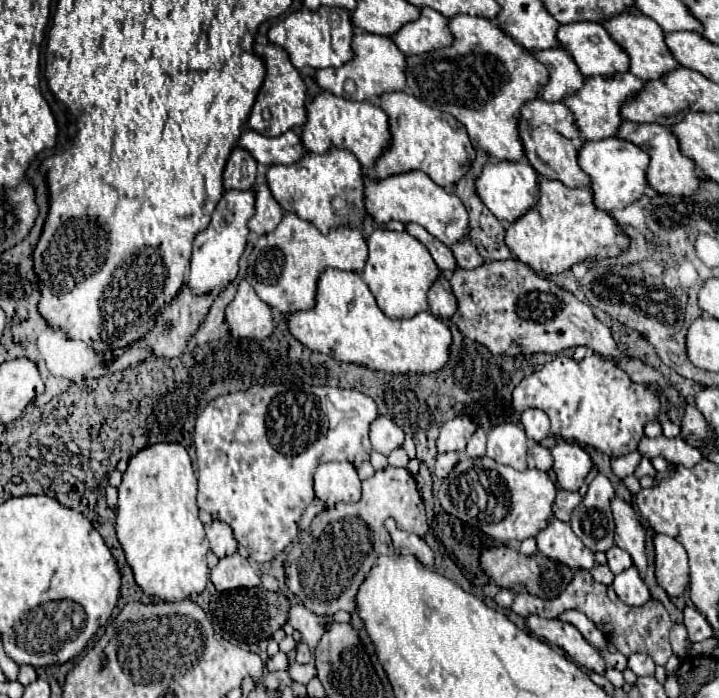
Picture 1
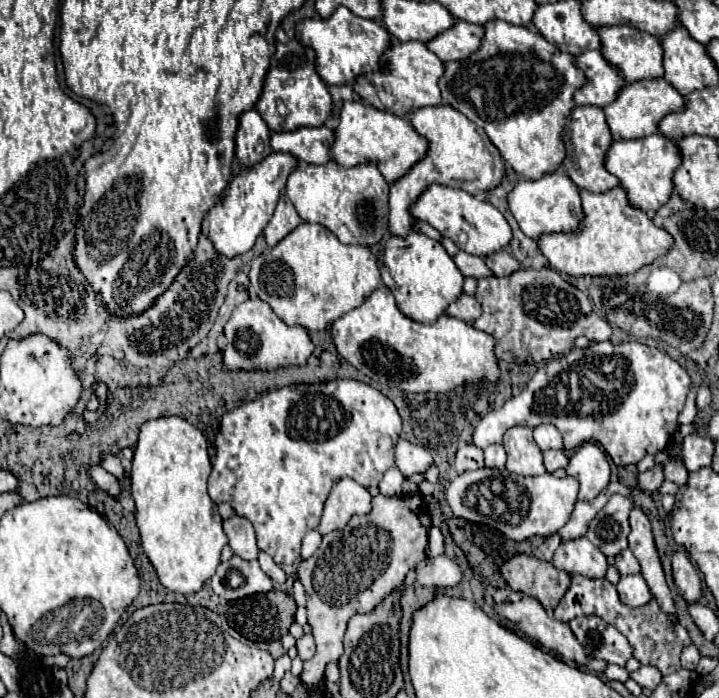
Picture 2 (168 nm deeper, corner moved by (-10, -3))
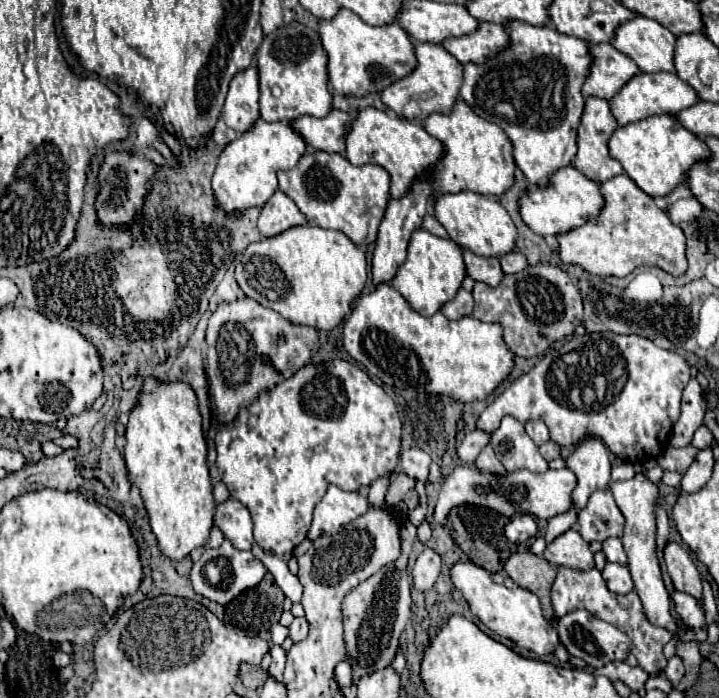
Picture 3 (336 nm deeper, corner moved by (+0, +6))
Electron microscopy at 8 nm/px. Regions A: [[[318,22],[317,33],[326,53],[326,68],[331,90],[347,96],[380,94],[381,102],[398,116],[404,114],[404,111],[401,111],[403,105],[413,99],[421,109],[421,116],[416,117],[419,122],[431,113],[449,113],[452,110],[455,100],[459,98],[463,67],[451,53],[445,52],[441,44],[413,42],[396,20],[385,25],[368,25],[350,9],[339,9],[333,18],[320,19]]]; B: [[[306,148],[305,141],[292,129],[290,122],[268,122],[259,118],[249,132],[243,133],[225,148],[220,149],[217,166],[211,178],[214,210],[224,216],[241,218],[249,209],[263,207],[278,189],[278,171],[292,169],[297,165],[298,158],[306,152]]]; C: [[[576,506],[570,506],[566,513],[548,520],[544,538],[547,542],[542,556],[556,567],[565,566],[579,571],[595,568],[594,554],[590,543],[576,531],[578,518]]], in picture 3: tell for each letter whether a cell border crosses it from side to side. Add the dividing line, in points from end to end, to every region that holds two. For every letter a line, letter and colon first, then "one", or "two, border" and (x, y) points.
A: two, border (414, 42), (412, 50), (416, 64), (405, 76), (391, 82), (380, 93)
B: one
C: two, border (574, 527), (565, 530), (547, 544)

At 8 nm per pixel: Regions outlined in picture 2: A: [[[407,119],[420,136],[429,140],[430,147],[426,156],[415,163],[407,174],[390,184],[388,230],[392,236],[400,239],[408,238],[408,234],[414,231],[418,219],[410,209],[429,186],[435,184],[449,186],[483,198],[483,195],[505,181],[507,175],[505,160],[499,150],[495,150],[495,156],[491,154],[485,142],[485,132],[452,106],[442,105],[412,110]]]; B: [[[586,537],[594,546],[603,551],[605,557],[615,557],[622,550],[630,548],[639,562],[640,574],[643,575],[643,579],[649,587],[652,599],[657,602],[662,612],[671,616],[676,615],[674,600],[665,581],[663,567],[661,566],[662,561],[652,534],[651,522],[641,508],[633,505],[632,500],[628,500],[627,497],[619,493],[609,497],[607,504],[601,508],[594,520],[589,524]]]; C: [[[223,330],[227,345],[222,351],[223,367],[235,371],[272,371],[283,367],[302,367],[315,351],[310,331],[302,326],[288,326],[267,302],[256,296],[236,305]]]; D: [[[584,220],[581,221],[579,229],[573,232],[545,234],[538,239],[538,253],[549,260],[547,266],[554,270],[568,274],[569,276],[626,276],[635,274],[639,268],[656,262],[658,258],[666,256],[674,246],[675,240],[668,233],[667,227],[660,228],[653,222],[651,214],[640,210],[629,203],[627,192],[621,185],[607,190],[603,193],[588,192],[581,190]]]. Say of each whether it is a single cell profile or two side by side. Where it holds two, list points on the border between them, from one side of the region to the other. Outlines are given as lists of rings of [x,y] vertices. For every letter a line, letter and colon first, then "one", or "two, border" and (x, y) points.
A: one
B: two, border (632, 504), (627, 516), (629, 523), (628, 547)
C: one
D: one

